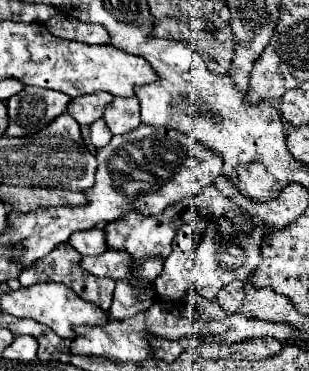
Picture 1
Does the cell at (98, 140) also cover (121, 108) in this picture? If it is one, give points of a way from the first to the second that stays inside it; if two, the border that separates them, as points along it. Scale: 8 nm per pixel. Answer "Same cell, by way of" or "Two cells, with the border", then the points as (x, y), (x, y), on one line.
Two cells, with the border (102, 119), (105, 120), (105, 124), (107, 124), (109, 130), (114, 135)

